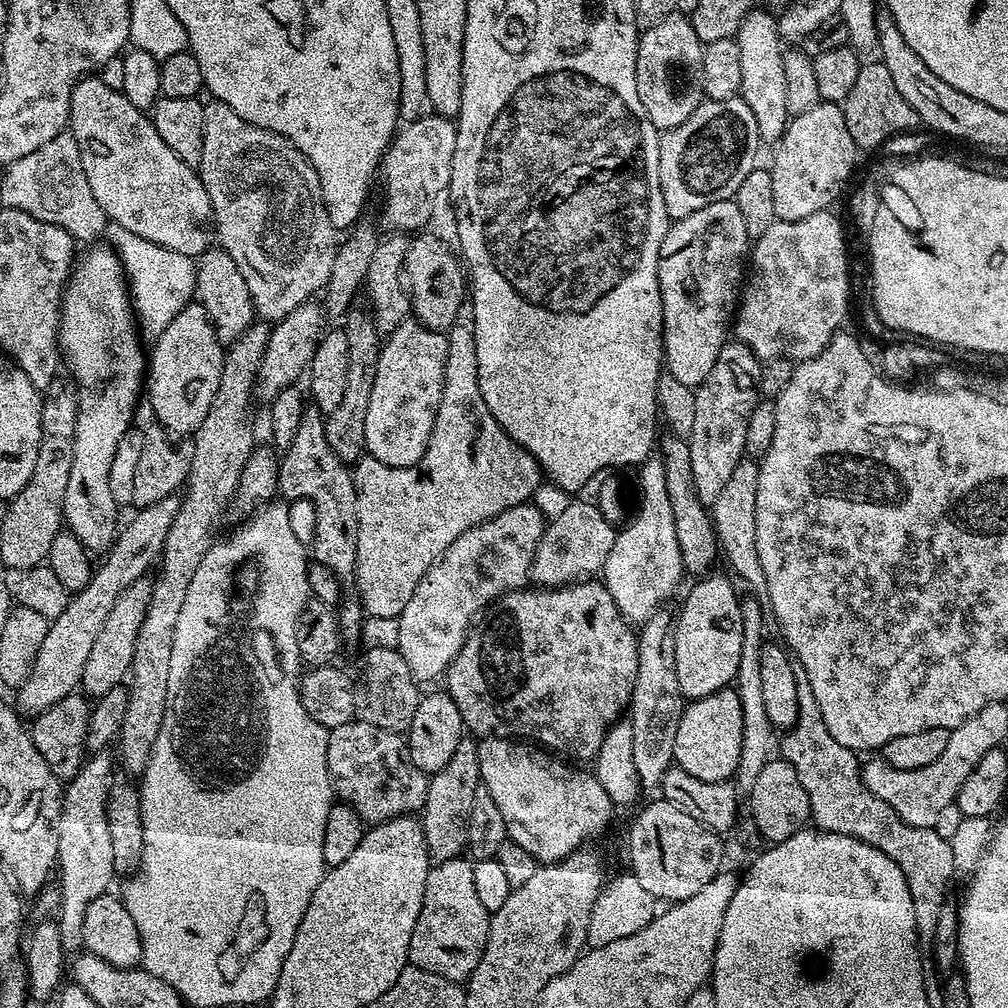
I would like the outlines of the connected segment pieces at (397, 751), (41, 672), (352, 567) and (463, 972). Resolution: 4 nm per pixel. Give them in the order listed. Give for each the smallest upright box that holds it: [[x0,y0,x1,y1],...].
[[326,718,429,825],[18,494,181,713],[276,406,358,586],[408,858,490,982]]

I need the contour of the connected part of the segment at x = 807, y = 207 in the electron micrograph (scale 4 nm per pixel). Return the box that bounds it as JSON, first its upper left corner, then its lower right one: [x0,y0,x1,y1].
[770,102,858,220]

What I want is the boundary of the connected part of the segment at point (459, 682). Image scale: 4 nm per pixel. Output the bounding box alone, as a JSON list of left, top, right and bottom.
[446,578,638,762]

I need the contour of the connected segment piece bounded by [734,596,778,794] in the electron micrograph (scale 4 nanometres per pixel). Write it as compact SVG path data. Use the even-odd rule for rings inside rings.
M753 596L744 598L740 603L742 610L742 656L738 662L738 674L734 681L734 691L738 694L738 698L742 702L742 754L738 754L738 766L734 783L741 793L747 794L751 792L755 780L758 778L758 773L766 766L766 762L777 759L778 756L778 736L774 731L769 716L766 714L766 706L762 702L762 674L760 673L761 652L766 643L764 637L764 616L766 620L766 612L763 603Z

